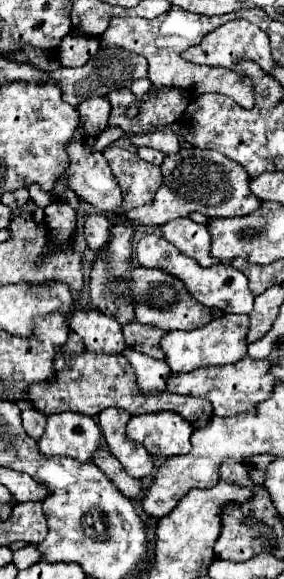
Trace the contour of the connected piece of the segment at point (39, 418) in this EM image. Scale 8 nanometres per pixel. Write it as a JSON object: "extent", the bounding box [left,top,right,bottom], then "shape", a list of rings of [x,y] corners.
{"extent":[22,408,46,440],"shape":[[[24,408],[22,422],[24,422],[24,428],[26,428],[30,438],[34,438],[34,440],[42,438],[44,426],[46,426],[46,416],[44,414],[40,414],[38,410],[32,410],[32,408]]]}

